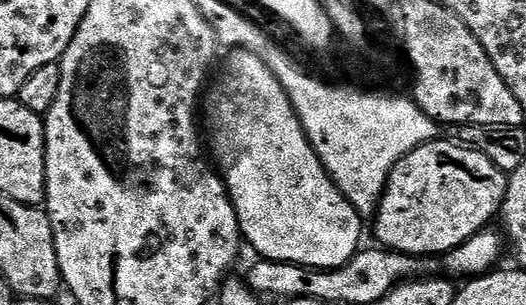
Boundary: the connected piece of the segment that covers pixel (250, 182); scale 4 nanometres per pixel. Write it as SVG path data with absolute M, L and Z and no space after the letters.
M232 49L227 52L228 60L224 63L224 72L220 75L220 80L216 84L209 86L206 91L206 98L202 103L202 115L208 118L208 131L206 127L206 139L212 142L212 155L215 166L218 168L219 174L222 176L228 196L232 198L232 204L236 210L238 217L238 225L240 233L245 244L248 243L257 251L259 258L264 261L274 263L293 263L299 267L317 267L318 269L334 269L341 267L350 262L356 256L356 252L361 250L360 243L360 223L362 217L354 209L354 205L350 205L350 201L346 201L346 197L338 189L338 185L334 185L334 181L328 176L328 170L322 165L322 161L318 157L316 150L312 148L312 143L306 137L304 127L300 123L296 111L292 108L292 102L287 93L282 89L282 85L277 81L276 74L264 64L260 56L255 55L247 49Z

